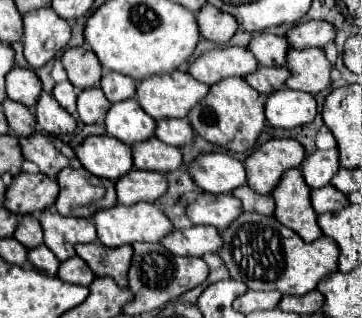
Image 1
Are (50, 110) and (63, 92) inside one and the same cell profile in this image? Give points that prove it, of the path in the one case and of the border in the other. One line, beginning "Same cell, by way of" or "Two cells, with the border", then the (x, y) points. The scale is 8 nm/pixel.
Two cells, with the border (52, 95), (53, 98), (61, 105), (61, 108), (64, 108), (67, 112), (69, 112), (69, 114), (77, 116)

